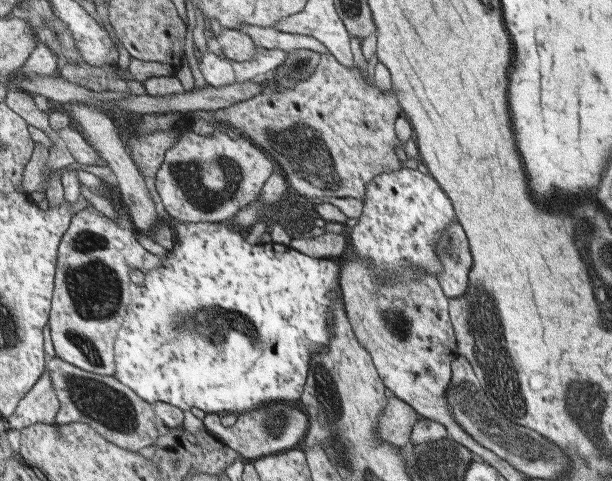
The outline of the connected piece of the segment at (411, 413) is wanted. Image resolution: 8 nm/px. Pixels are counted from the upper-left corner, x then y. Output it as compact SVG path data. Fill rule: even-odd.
M390 397L378 424L378 436L398 448L411 443L412 429L422 419L412 405L401 398Z

